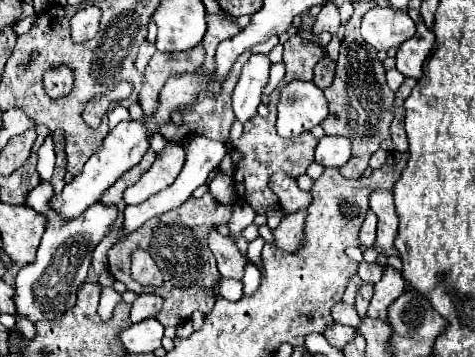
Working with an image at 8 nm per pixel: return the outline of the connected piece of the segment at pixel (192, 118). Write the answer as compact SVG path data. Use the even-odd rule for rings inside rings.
M245 51L237 61L235 67L231 69L231 75L223 81L223 91L219 97L203 97L195 107L187 107L187 111L179 111L175 119L171 119L177 127L187 127L189 135L199 135L199 137L209 137L217 141L227 141L229 139L229 129L235 119L231 111L231 93L237 85L243 65L251 57L251 51Z

